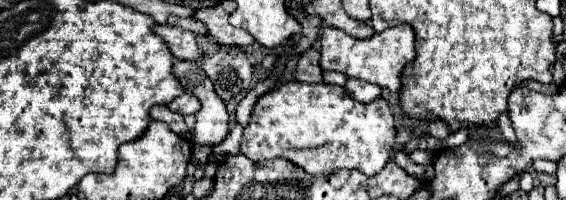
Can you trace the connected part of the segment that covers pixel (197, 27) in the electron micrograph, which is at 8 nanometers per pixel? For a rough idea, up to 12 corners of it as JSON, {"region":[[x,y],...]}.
{"region":[[169,18],[171,26],[179,26],[193,34],[207,34],[205,24],[195,18]]}

